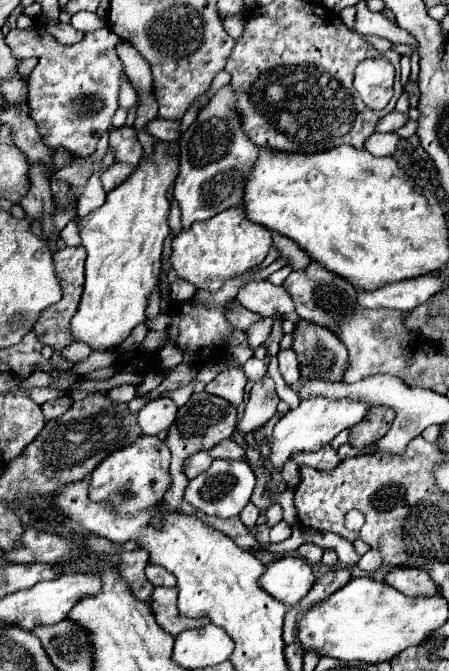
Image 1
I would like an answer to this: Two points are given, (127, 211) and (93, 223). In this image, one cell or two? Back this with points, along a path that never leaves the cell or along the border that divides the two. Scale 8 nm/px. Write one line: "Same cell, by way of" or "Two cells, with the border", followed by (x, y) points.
Same cell, by way of (108, 215)

